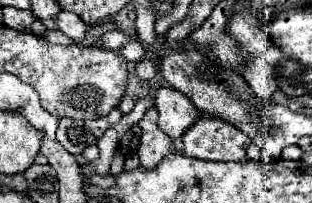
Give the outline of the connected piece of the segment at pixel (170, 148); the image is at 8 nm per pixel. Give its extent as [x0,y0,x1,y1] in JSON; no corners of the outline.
[135,107,177,169]

